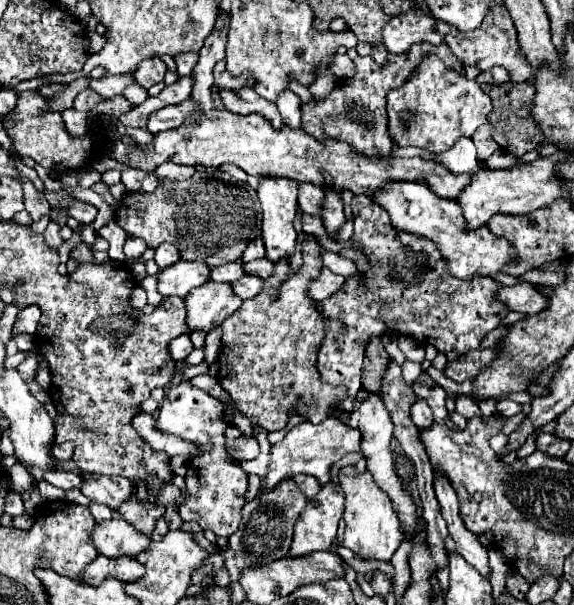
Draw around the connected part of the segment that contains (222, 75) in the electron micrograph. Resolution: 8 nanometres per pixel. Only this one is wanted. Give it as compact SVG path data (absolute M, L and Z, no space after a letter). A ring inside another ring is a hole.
M219 60L219 62L215 64L215 84L217 84L217 86L237 90L237 88L243 88L245 82L249 84L249 80L245 80L245 78L235 78L235 76L231 76L231 74L225 70L225 60Z

